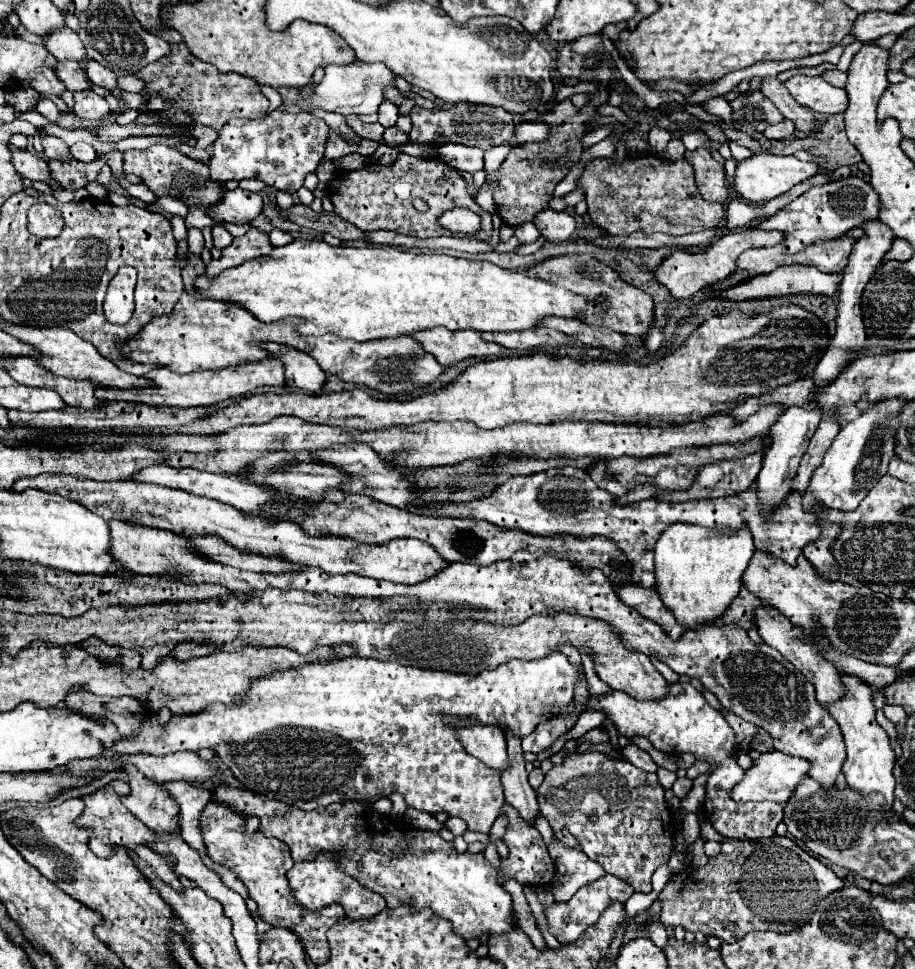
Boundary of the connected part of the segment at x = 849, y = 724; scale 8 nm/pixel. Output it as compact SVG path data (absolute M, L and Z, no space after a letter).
M842 676L842 682L848 686L848 694L842 700L830 704L826 710L838 722L838 726L842 730L842 736L844 736L844 742L846 742L848 756L846 756L846 762L842 766L842 772L846 776L846 784L862 796L868 796L872 792L882 794L884 796L884 812L892 810L892 802L894 802L894 774L892 774L892 768L894 768L896 754L890 746L888 734L876 722L874 706L872 706L872 690L864 682L854 680L852 676Z

